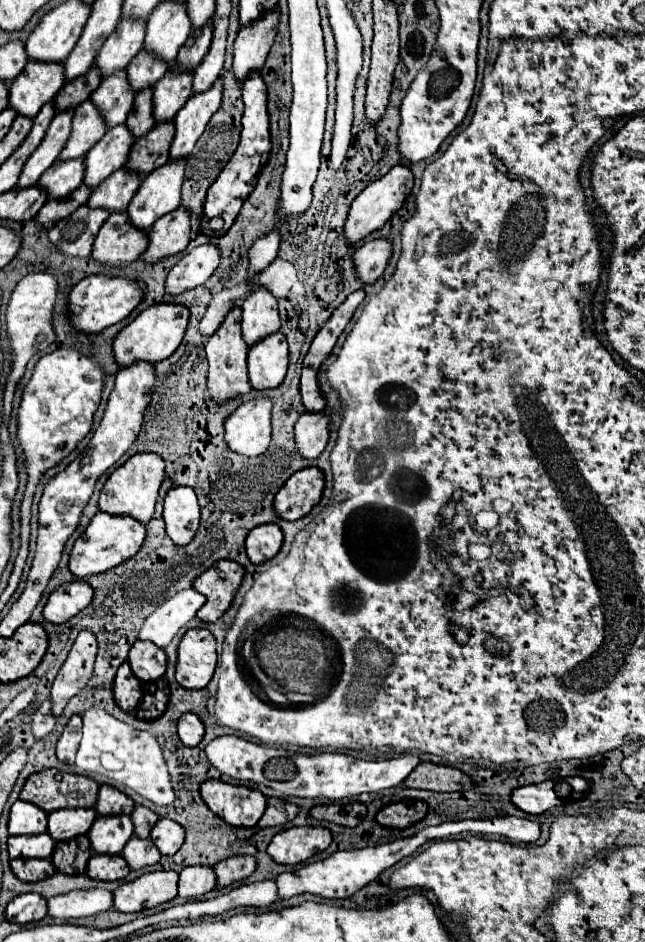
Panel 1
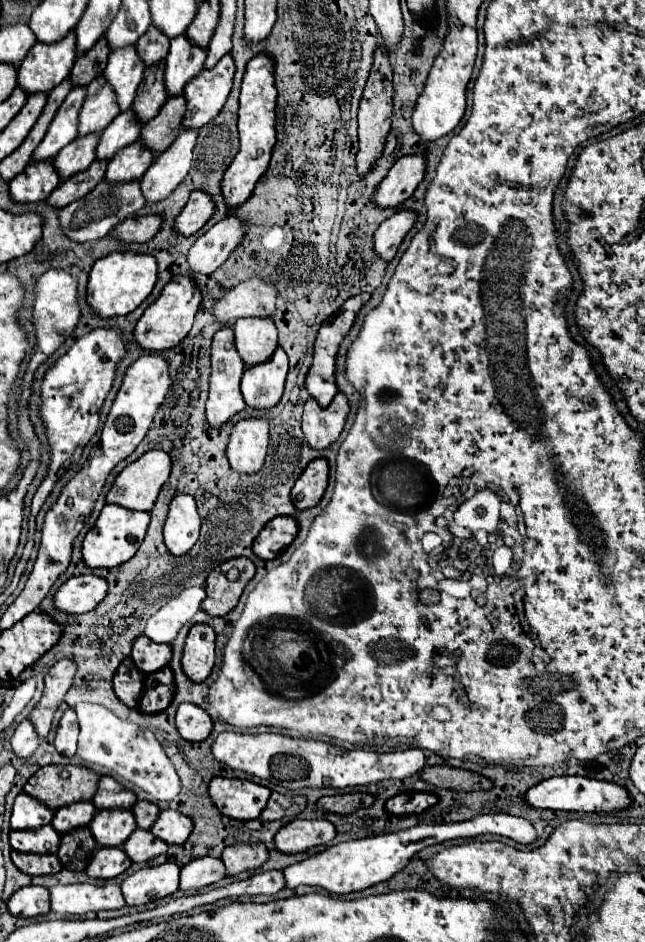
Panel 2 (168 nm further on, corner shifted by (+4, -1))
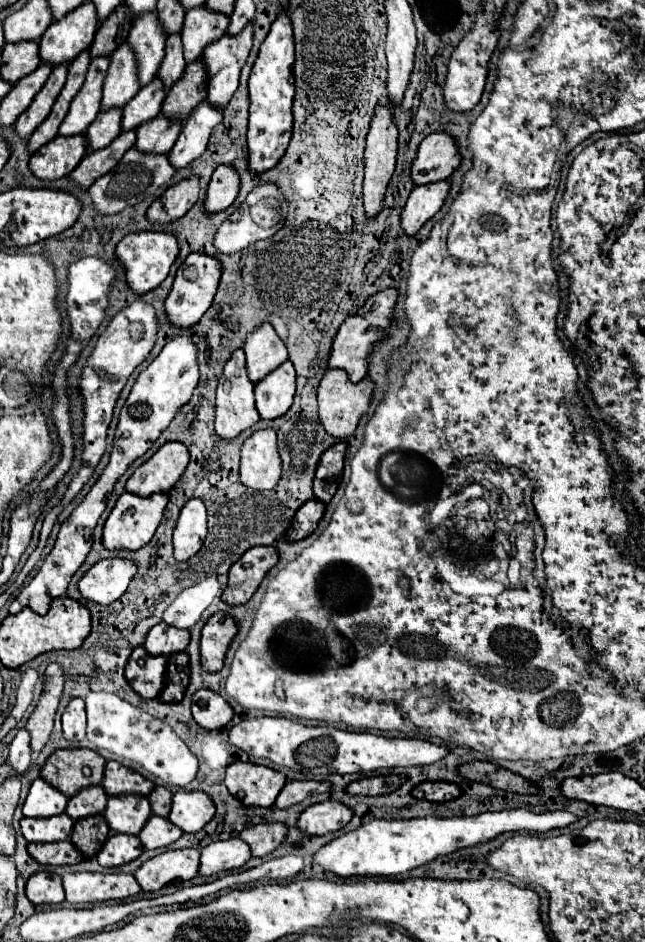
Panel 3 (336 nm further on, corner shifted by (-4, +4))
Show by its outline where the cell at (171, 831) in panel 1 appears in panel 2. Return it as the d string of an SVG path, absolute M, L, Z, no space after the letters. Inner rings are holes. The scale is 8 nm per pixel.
M164 809L164 811L160 811L160 815L150 831L170 845L182 845L190 837L192 829L194 829L194 823L188 815L184 815L180 811Z

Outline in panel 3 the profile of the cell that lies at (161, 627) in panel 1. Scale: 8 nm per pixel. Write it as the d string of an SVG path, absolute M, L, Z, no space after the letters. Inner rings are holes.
M206 578L200 584L186 588L166 608L164 622L174 628L186 628L186 630L192 628L218 594L220 594L220 584L216 578Z

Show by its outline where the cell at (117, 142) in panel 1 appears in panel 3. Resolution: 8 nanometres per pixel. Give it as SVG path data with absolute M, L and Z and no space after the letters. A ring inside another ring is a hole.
M154 78L148 86L144 86L124 108L122 108L122 132L136 130L140 124L150 122L160 114L160 106L166 92L162 82Z

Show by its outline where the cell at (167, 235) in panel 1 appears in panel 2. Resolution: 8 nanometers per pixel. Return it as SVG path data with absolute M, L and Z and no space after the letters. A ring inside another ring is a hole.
M192 191L186 207L176 219L176 231L184 237L194 235L214 215L214 201L206 191Z

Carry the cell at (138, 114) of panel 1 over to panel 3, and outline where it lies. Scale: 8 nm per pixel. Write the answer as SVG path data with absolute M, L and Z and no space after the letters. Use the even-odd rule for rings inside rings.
M172 34L166 38L166 56L164 56L156 76L162 80L164 88L168 90L170 86L174 86L174 82L178 82L178 78L182 78L184 68L186 68L186 62L182 58L180 34Z

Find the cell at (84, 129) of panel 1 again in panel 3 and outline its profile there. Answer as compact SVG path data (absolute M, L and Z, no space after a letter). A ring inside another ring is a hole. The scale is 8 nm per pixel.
M124 42L118 50L110 56L110 66L106 72L104 88L102 88L102 110L124 108L128 100L140 90L138 76L136 76L136 62L134 52Z

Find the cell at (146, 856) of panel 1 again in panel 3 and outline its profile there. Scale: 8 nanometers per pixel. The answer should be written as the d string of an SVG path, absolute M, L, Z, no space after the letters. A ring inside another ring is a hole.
M150 816L146 826L138 834L144 850L166 848L168 844L176 842L180 836L182 836L182 830L174 826L168 818L162 818L162 816Z

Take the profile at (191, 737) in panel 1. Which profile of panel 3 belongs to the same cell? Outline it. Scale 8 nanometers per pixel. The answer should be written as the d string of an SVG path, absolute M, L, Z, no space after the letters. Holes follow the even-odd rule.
M198 690L192 698L192 716L206 730L222 730L234 716L230 704L212 690Z

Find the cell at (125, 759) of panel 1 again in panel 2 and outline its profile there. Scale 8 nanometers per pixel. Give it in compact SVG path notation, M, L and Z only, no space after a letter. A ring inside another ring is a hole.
M78 703L74 709L80 723L78 755L84 761L114 771L116 775L132 781L158 801L172 801L180 793L180 777L150 729L138 727L130 721L122 721L110 709L96 703Z

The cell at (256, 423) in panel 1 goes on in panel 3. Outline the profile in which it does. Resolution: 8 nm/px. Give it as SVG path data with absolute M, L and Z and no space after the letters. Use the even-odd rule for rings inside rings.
M256 430L242 444L240 482L254 490L270 490L280 480L280 454L276 448L276 430Z

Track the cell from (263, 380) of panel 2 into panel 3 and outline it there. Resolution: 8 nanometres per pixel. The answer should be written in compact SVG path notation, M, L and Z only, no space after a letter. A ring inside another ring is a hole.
M290 360L280 364L276 370L272 370L268 376L264 376L256 388L256 408L262 418L278 418L288 412L292 398L296 390L294 380L294 366Z

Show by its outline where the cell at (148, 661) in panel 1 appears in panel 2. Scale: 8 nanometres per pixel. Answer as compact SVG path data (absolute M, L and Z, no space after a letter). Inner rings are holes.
M140 635L134 641L132 659L134 659L134 665L144 673L166 667L170 663L170 657L172 657L172 645L168 643L154 643L146 635Z

